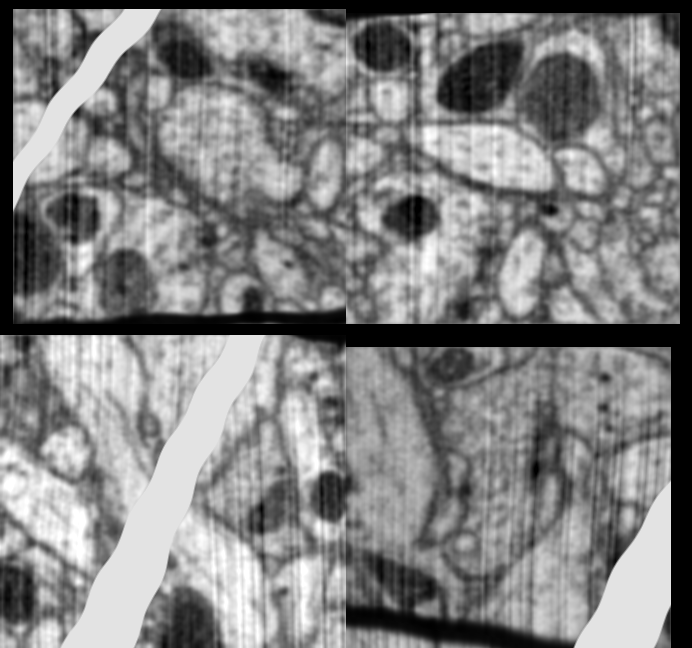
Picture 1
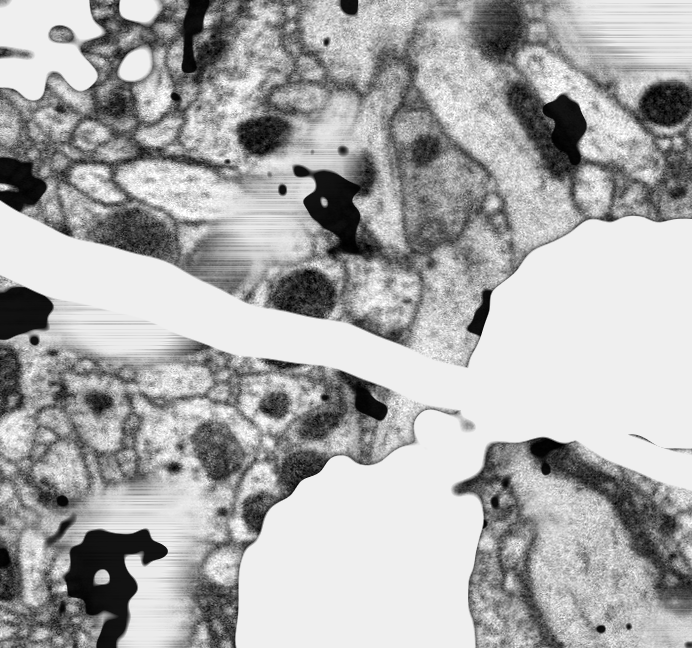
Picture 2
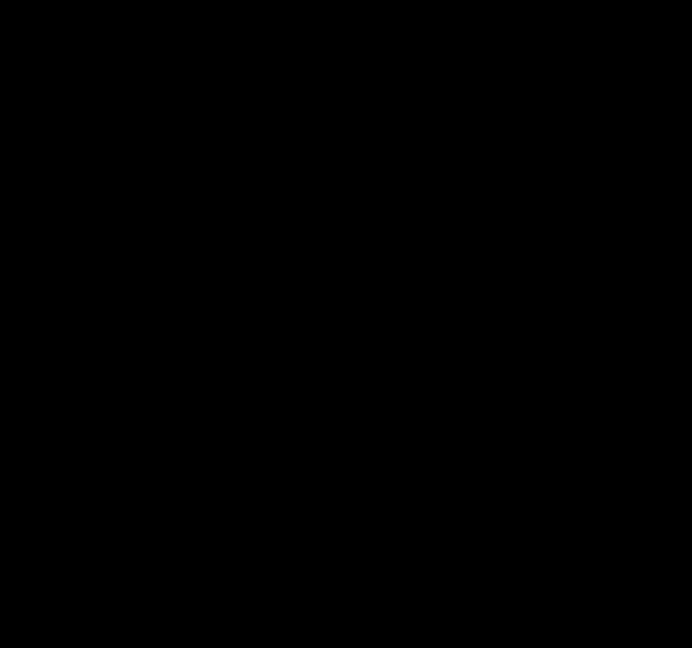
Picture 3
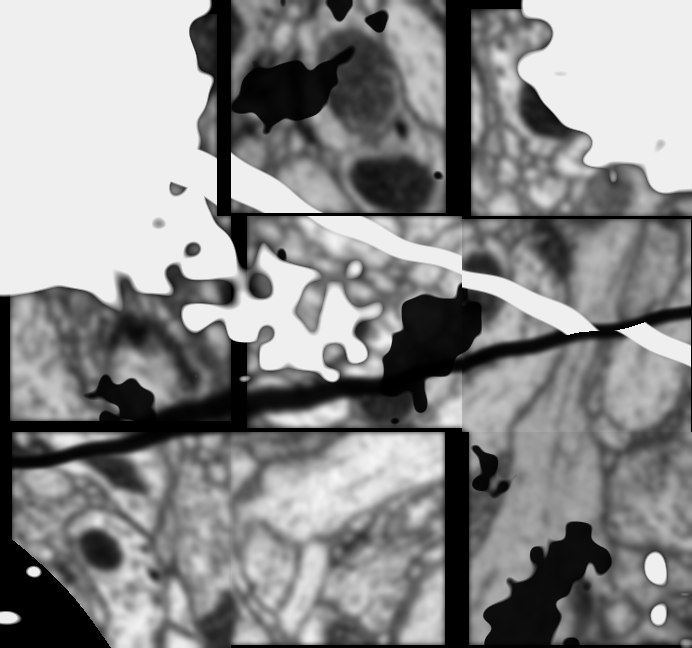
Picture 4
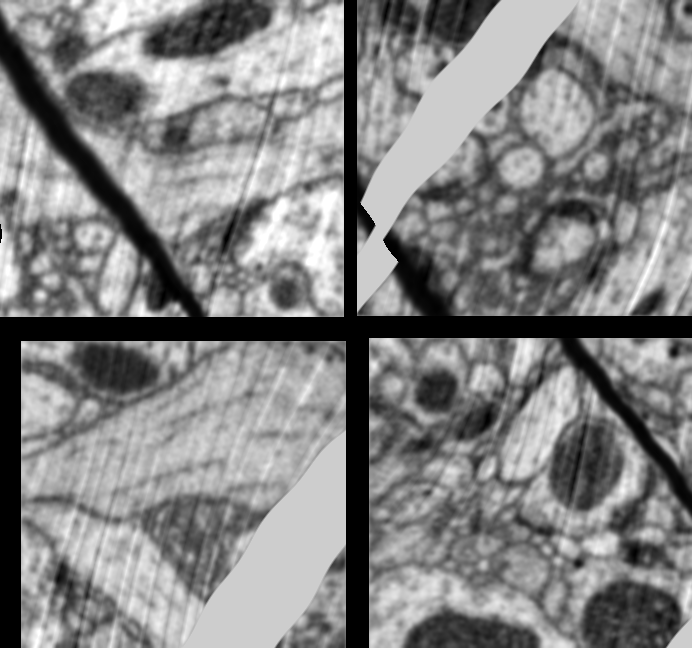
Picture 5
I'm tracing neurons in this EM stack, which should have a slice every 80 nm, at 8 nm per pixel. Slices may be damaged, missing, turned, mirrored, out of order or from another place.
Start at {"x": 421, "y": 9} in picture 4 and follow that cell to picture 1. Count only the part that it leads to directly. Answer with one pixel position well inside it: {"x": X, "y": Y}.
{"x": 492, "y": 153}

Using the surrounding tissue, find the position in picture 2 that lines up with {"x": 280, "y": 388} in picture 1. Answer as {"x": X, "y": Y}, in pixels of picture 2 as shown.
{"x": 413, "y": 282}

